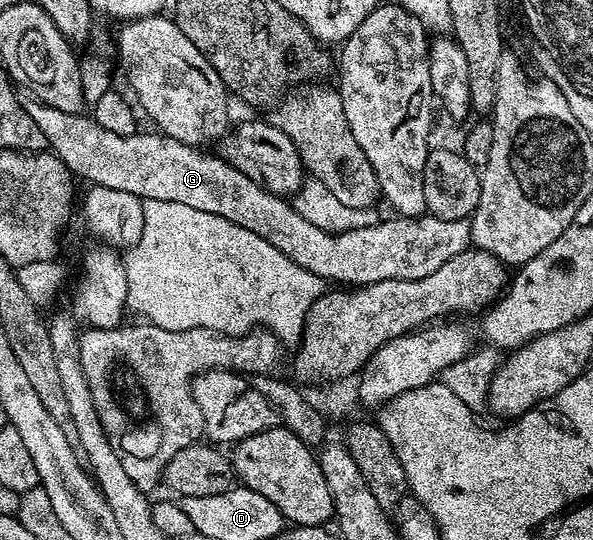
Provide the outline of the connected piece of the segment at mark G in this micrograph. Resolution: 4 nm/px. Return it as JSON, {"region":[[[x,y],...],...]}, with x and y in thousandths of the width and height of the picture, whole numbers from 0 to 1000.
{"region":[[[57,185],[40,187],[39,198],[42,207],[49,207],[56,230],[69,237],[84,283],[94,285],[128,331],[142,330],[153,344],[197,348],[201,356],[218,356],[238,370],[285,370],[298,378],[314,378],[317,385],[332,385],[332,393],[373,400],[440,437],[476,470],[487,474],[487,481],[546,519],[567,515],[572,522],[589,522],[582,526],[594,526],[602,533],[636,520],[707,519],[713,511],[728,509],[754,481],[793,457],[794,415],[789,406],[744,407],[740,402],[725,400],[658,400],[659,404],[649,406],[648,411],[626,411],[621,419],[599,419],[594,426],[543,426],[535,422],[535,415],[521,415],[521,407],[514,407],[508,393],[501,393],[482,365],[455,359],[447,348],[440,348],[440,341],[420,333],[413,319],[406,319],[368,283],[347,285],[347,276],[305,267],[305,259],[292,259],[266,244],[184,244],[180,237],[170,237],[170,230],[164,230],[159,217],[147,213],[145,219],[145,209],[101,207],[96,200],[83,200],[83,193],[69,193]]]}

